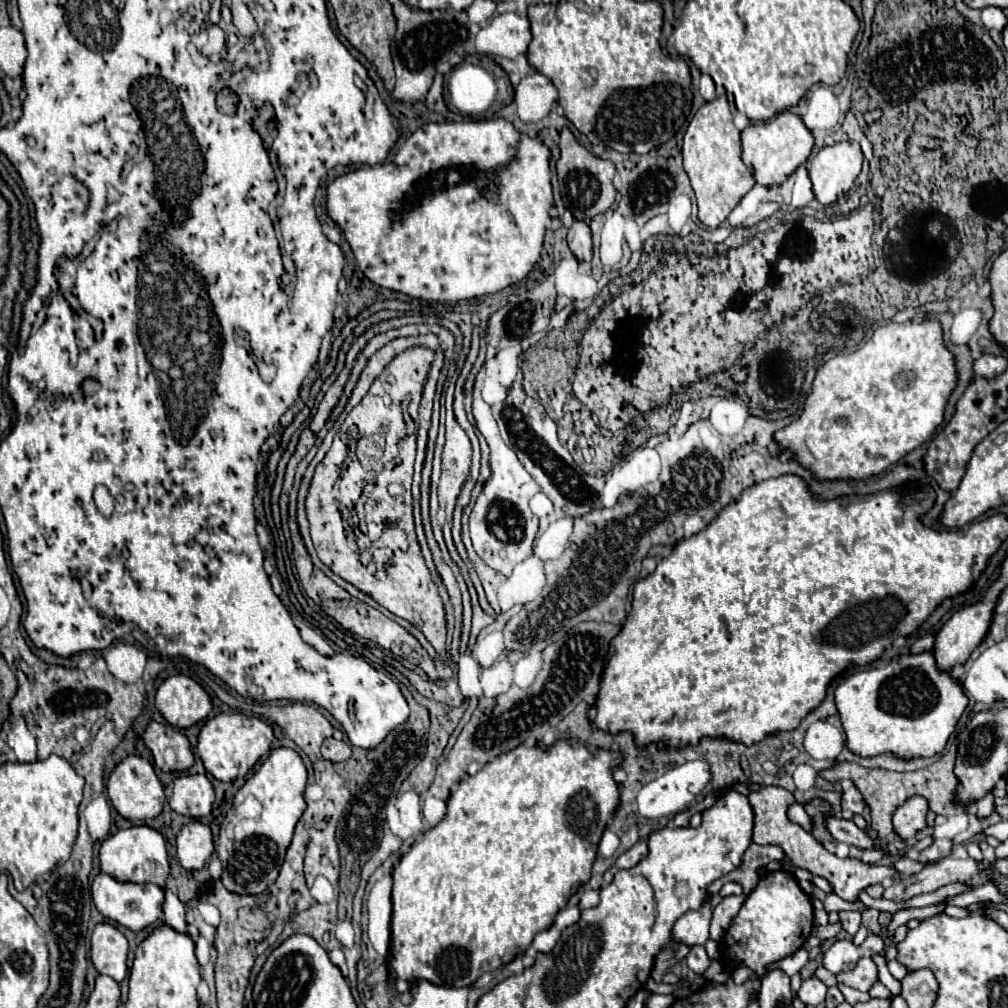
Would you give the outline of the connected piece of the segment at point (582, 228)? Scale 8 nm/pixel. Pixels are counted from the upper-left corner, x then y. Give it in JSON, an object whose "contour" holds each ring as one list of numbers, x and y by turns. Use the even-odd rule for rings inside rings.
{"contour":[[574,221,568,229,568,247,580,261,592,261,592,237,584,221]]}

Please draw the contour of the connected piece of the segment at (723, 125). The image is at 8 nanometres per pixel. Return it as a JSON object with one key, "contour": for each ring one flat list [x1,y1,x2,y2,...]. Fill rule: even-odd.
{"contour":[[716,97,704,103,684,133,684,171,692,181,698,199,698,217,706,227,718,227,738,201,754,187,754,177,741,159,741,132,736,129,728,99]]}

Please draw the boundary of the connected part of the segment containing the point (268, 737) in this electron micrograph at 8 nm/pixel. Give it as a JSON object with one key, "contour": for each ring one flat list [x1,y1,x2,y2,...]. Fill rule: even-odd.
{"contour":[[220,713,206,721,198,735,198,755,206,767,206,771,218,781,234,781,244,777,256,761,270,751,274,733,272,727,256,717,246,717,242,713]]}

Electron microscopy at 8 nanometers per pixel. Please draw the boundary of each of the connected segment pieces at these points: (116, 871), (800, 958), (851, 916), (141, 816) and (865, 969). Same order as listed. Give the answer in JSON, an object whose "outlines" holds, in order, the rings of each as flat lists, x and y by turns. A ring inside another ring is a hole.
{"outlines":[[[134,825,130,829,122,829,110,839,106,839,100,847,100,867,102,873,114,877,116,881,124,883,154,883,158,887,166,887,166,877,170,871,168,865,168,851,164,837,146,825]],[[801,948,794,955,768,965,770,970,782,969,787,975,792,976,797,974,801,968,809,961,808,952]],[[840,911,838,917,840,917,844,929,846,929,850,935,854,935,854,927,860,925,860,913,854,913,854,911]],[[138,755,126,757,110,773,110,779,108,779,108,797,110,797,112,805,116,807,116,811,124,819,128,819,132,823,158,817,162,813,162,807,164,807,164,787,160,783,160,779,156,777,154,767,146,759,142,759]],[[864,957,856,963,856,967,848,973,838,973,836,975,840,983,850,985,858,991,870,991,870,987,878,981,878,969,876,963,870,957]]]}

